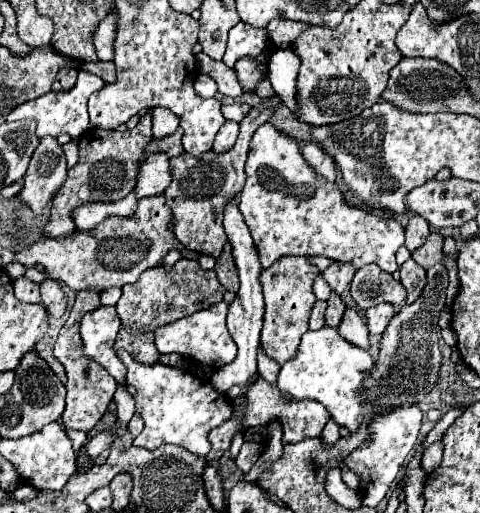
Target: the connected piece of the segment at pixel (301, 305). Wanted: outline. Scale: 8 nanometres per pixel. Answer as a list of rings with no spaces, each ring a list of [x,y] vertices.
[[[282,257],[278,263],[274,263],[268,269],[262,269],[260,283],[262,283],[262,293],[264,293],[264,323],[262,323],[262,333],[260,333],[260,345],[264,353],[276,361],[278,365],[284,365],[296,355],[300,337],[308,331],[308,317],[318,301],[312,285],[314,279],[320,275],[318,267],[310,263],[310,257]]]

